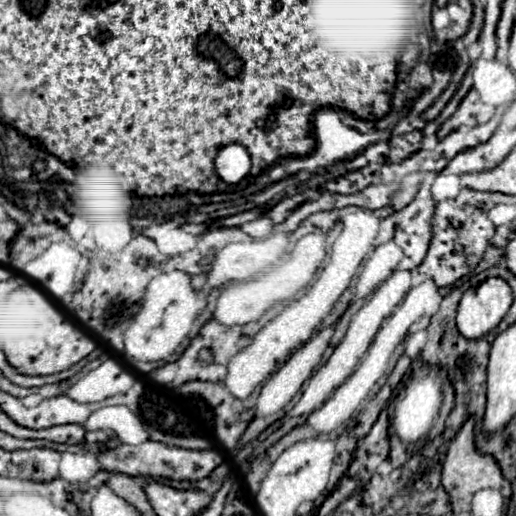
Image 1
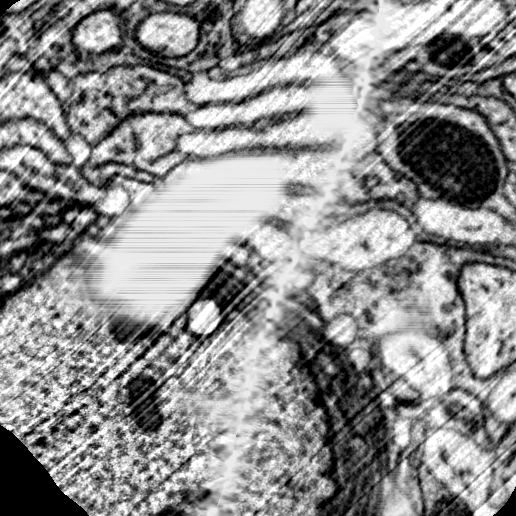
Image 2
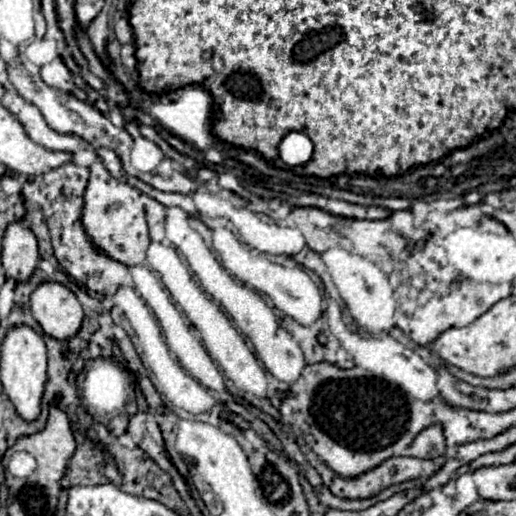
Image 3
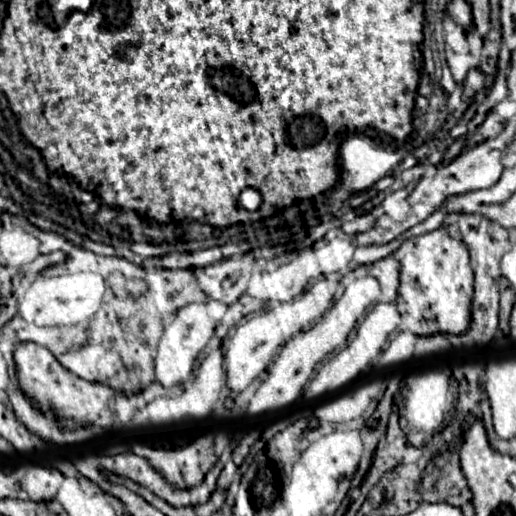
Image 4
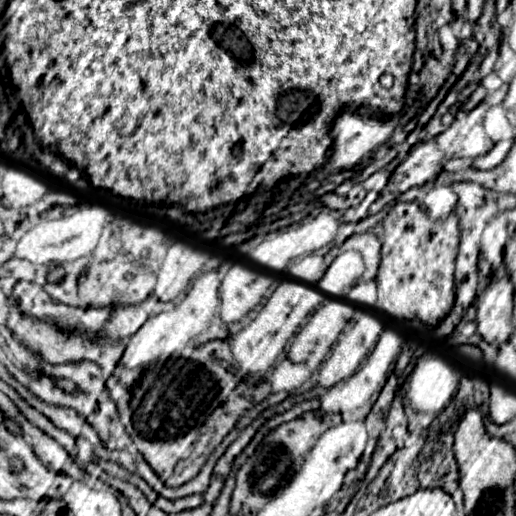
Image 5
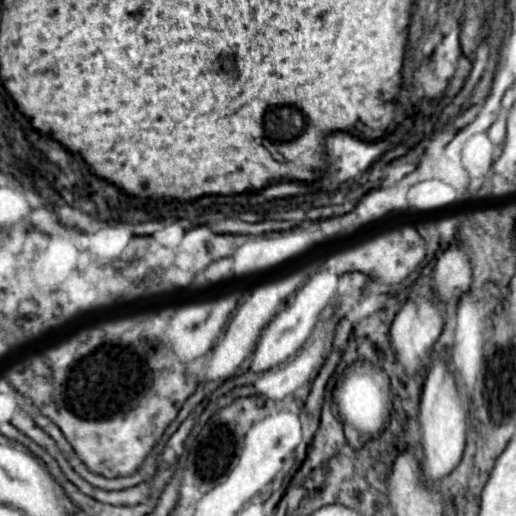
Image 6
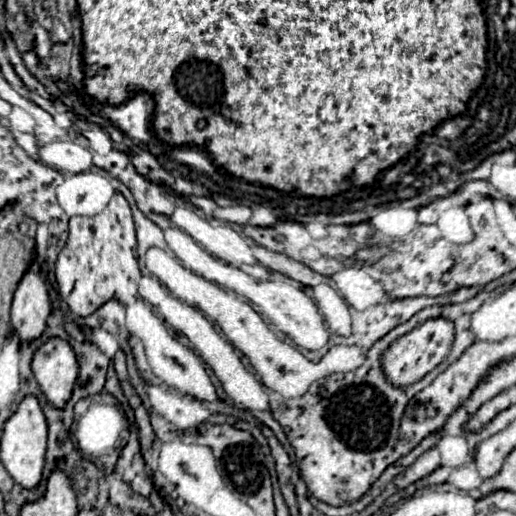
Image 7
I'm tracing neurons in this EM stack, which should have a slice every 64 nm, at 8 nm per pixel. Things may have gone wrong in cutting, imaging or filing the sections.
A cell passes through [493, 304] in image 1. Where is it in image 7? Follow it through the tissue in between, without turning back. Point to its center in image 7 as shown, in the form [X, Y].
[55, 372]

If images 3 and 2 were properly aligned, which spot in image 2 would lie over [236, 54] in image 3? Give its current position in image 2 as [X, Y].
[97, 346]

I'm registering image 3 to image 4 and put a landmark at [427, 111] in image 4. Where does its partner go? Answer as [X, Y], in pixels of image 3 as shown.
[120, 60]

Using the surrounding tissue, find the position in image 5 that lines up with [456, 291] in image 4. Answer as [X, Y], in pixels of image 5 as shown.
[436, 262]

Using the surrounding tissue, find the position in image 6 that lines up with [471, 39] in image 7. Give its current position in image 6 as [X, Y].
[13, 50]

